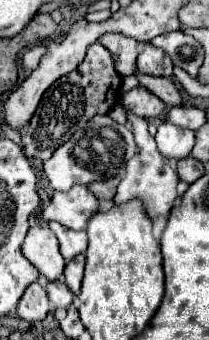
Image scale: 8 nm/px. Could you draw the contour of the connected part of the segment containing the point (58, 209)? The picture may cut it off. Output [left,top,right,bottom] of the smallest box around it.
[42,186,98,230]

